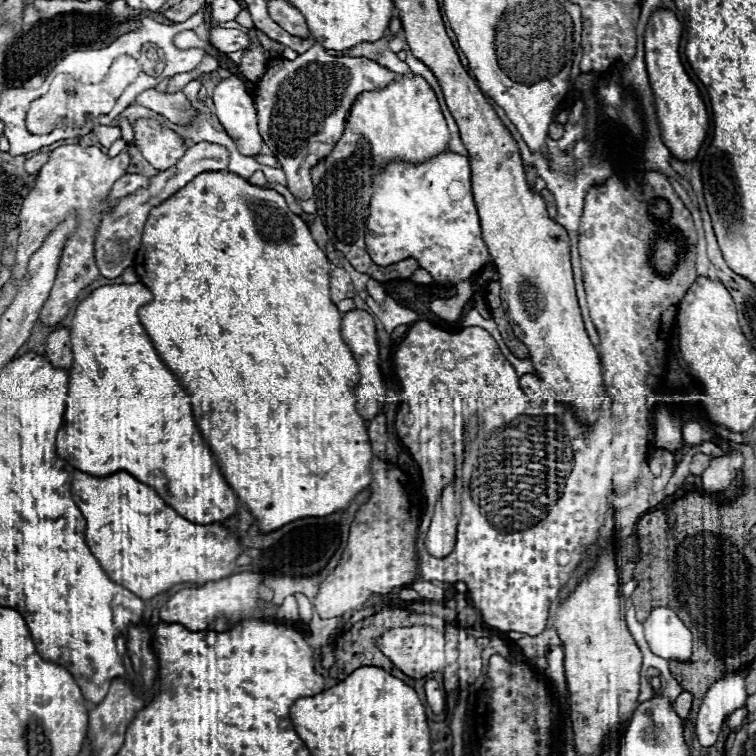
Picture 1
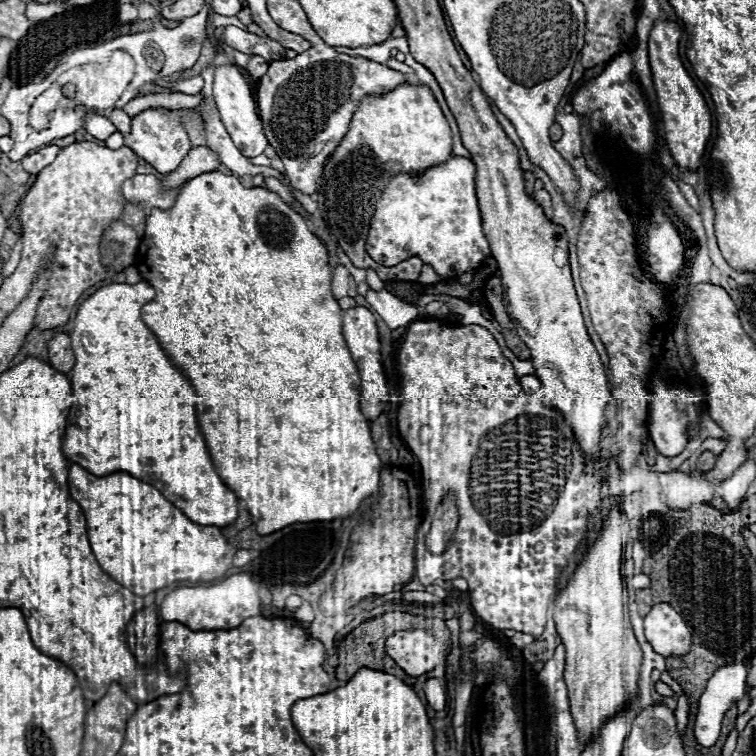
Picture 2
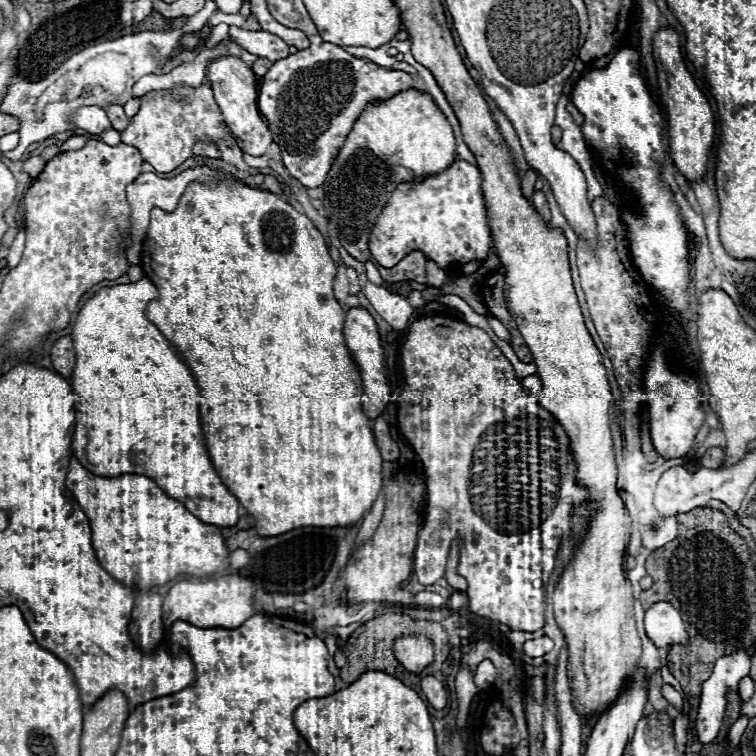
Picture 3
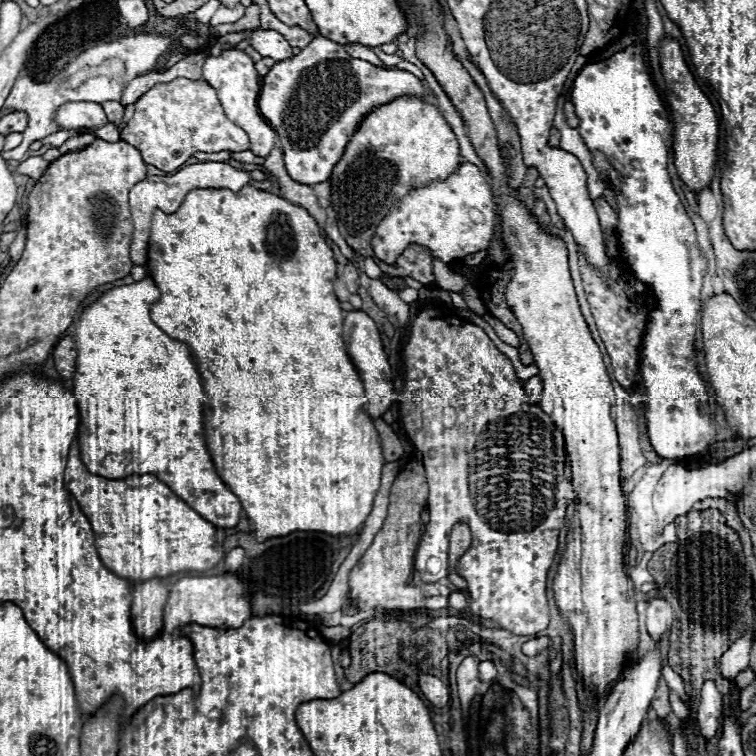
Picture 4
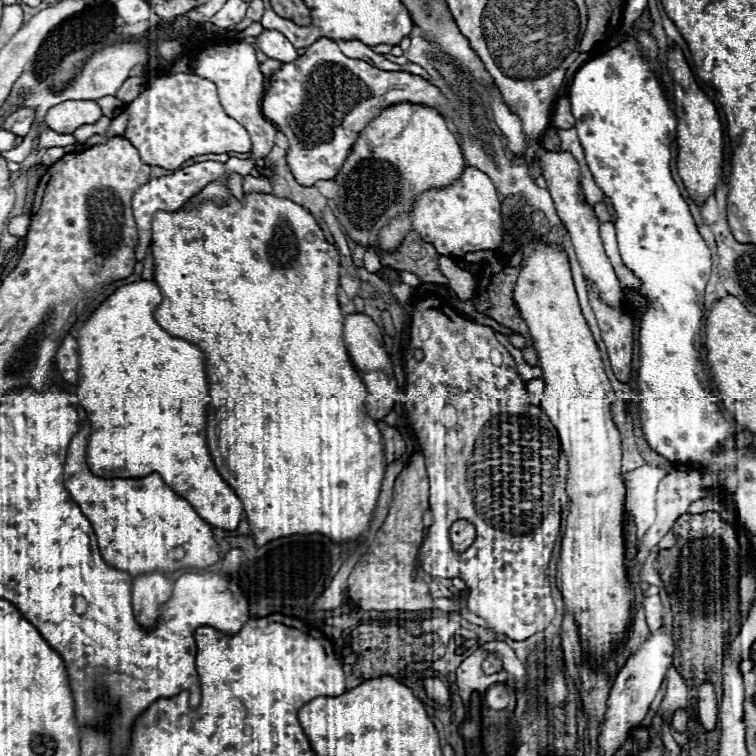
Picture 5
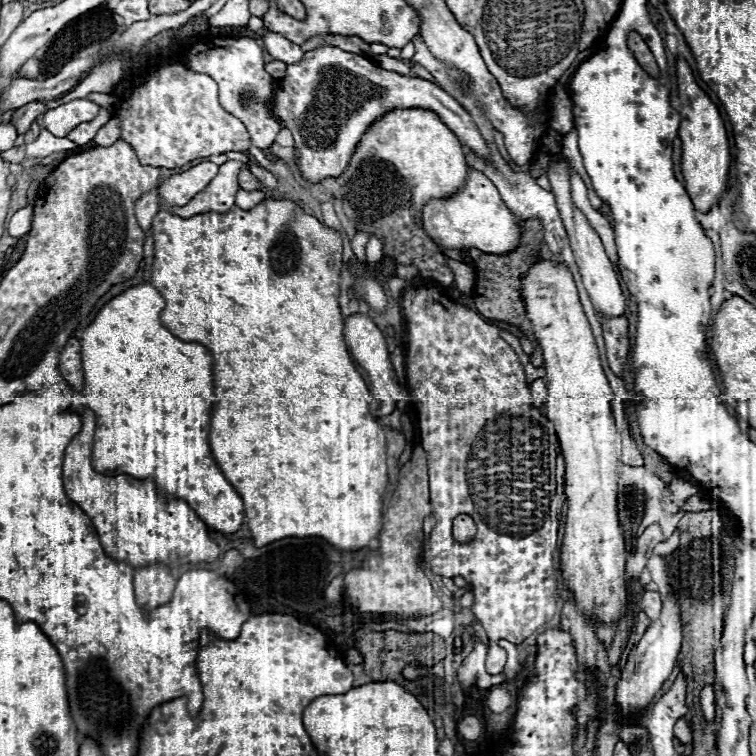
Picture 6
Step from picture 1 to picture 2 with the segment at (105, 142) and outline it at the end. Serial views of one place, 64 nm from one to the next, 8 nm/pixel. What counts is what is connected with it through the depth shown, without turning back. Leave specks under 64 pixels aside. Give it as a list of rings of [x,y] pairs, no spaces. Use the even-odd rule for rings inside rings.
[[[92,112],[86,114],[84,128],[86,128],[86,132],[90,132],[96,140],[102,140],[102,142],[106,142],[114,132],[118,132],[116,126],[114,126],[108,118],[98,116],[98,114],[92,114]]]

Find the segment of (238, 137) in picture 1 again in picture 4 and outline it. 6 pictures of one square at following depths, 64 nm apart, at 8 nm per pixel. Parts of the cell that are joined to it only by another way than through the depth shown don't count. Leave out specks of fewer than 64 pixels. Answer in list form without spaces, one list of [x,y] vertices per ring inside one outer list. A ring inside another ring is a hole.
[[[226,50],[220,56],[208,56],[206,58],[202,76],[204,76],[204,80],[208,80],[216,88],[218,100],[220,100],[228,120],[232,120],[236,126],[240,126],[248,134],[250,150],[256,156],[268,156],[272,146],[274,146],[276,132],[266,124],[266,120],[260,114],[260,108],[258,108],[260,74],[256,72],[254,62],[242,50]]]

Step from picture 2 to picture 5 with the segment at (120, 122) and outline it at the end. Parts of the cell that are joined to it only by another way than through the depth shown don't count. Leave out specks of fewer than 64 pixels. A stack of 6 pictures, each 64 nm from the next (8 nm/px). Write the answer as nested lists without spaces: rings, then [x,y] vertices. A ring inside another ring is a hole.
[[[104,96],[104,98],[98,100],[98,104],[100,104],[104,116],[108,116],[108,118],[116,118],[116,116],[120,116],[122,110],[124,110],[124,102],[120,102],[120,100],[114,98],[114,96]]]

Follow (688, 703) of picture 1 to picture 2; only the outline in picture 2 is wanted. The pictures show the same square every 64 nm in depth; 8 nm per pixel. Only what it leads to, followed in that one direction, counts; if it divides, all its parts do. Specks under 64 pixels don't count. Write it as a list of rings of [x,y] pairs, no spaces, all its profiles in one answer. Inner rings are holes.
[[[682,694],[680,698],[678,698],[678,706],[676,706],[676,710],[674,710],[674,716],[676,716],[676,720],[678,720],[678,730],[680,730],[680,734],[684,734],[684,730],[686,730],[686,724],[688,724],[688,696],[686,694]]]

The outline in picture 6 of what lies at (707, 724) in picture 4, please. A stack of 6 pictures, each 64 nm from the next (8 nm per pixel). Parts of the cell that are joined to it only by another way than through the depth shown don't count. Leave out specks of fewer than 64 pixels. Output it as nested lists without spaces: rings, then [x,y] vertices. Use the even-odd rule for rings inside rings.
[[[704,686],[700,692],[700,706],[702,706],[702,714],[706,718],[708,724],[714,722],[714,690],[712,686]]]

